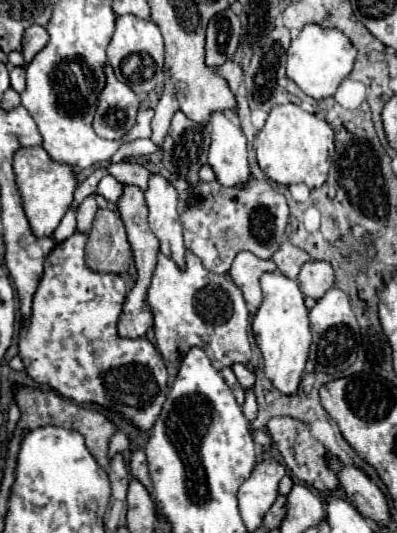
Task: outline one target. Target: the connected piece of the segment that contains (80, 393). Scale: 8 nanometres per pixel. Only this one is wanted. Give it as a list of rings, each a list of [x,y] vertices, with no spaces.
[[[74,231],[72,237],[58,243],[52,253],[44,261],[44,275],[34,293],[34,305],[30,323],[20,333],[20,357],[28,375],[40,383],[50,385],[62,397],[72,399],[76,403],[98,403],[106,409],[116,409],[124,419],[132,421],[140,429],[150,429],[154,419],[160,415],[162,403],[168,393],[168,371],[162,355],[156,347],[140,337],[140,339],[122,339],[118,337],[116,323],[122,313],[122,303],[126,299],[124,279],[116,273],[100,273],[86,265],[84,247],[88,235],[82,231]]]

